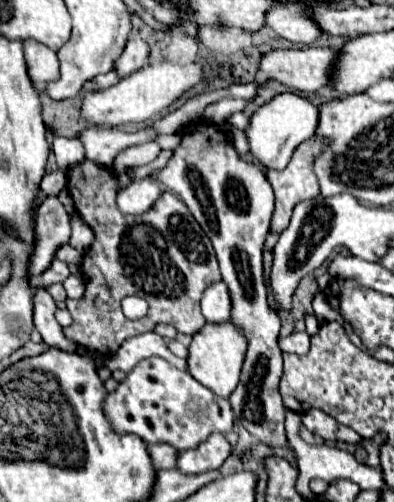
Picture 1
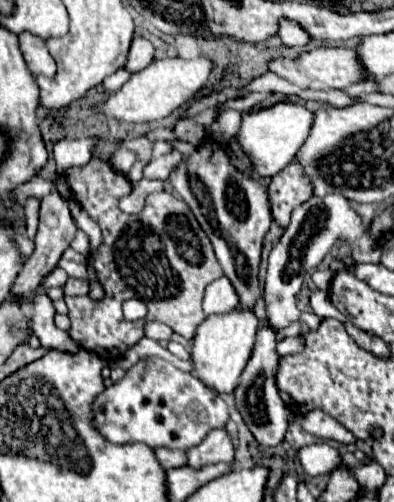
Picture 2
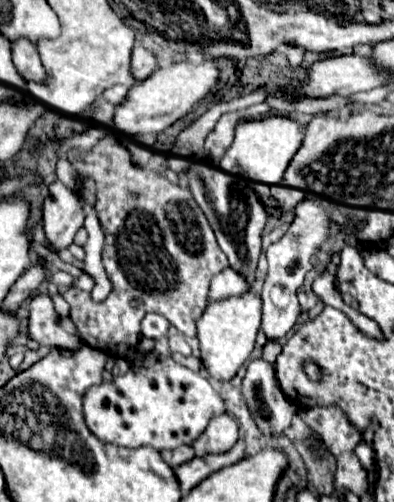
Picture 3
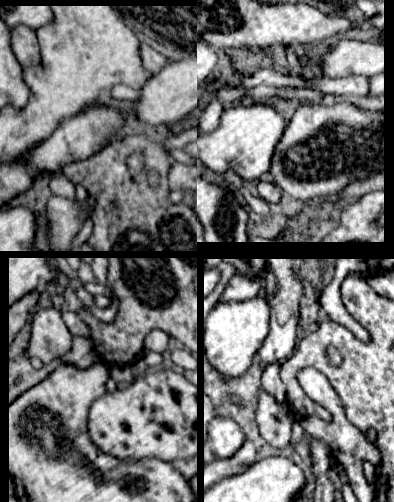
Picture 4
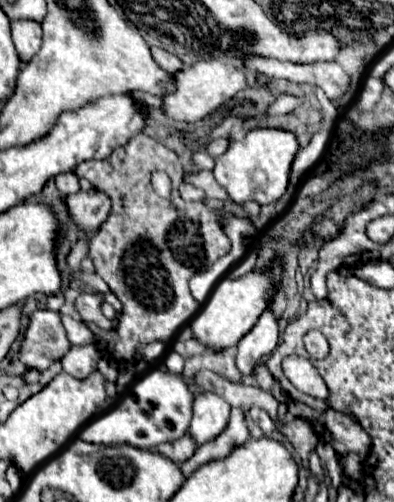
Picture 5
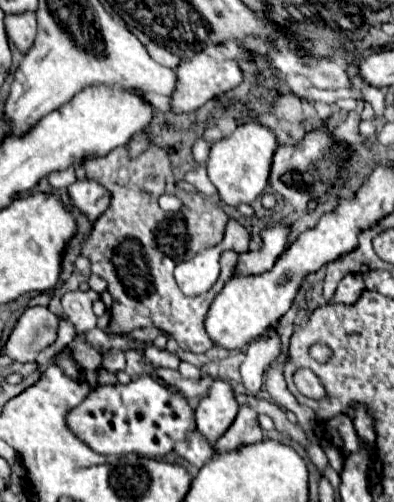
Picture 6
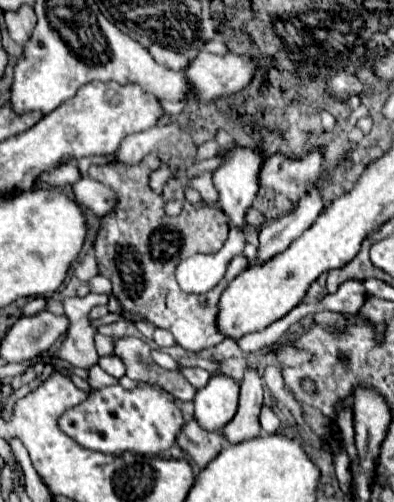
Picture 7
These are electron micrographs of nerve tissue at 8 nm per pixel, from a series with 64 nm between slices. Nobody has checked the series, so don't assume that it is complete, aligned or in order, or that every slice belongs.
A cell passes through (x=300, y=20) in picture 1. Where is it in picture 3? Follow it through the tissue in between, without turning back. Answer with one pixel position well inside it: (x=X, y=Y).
(x=295, y=54)

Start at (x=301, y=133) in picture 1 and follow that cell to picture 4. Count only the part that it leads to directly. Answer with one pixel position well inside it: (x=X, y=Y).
(x=246, y=141)

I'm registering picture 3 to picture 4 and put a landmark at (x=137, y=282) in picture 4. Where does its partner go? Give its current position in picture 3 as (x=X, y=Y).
(x=131, y=267)

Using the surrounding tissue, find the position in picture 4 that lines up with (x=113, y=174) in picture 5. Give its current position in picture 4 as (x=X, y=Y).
(x=106, y=175)

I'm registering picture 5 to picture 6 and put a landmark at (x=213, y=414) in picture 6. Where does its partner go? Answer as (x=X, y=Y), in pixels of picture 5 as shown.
(x=205, y=407)

